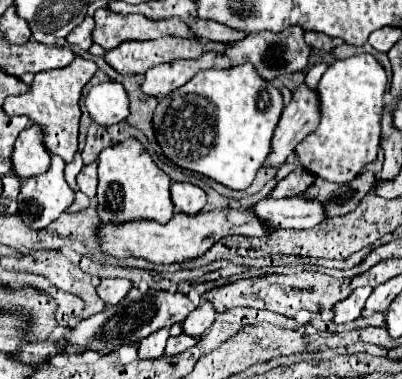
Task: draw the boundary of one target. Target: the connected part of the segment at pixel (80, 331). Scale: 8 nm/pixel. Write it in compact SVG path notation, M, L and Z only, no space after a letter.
M132 288L122 304L116 304L114 308L104 308L102 312L80 320L72 330L68 330L62 336L62 344L76 344L84 350L94 350L94 352L114 352L124 344L136 344L142 338L148 338L152 332L160 328L170 328L176 322L184 322L186 316L194 310L196 306L192 300L180 292L170 294L164 290L148 290L140 292L138 288Z

